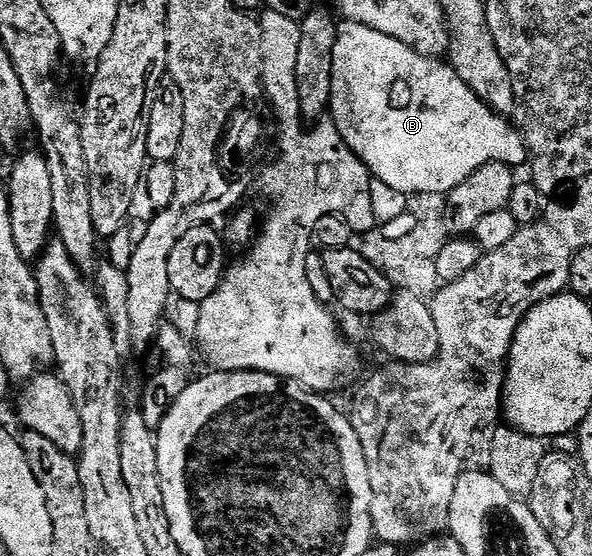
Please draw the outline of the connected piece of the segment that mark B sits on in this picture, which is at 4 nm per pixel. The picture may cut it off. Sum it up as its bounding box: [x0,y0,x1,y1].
[327,20,527,195]

